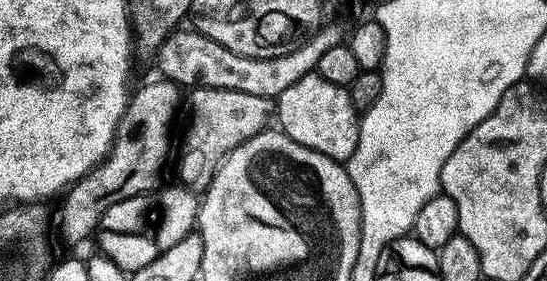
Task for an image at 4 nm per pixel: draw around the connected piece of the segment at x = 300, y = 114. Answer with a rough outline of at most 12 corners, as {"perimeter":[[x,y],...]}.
{"perimeter":[[317,73],[276,100],[285,135],[339,161],[356,153],[349,90]]}

